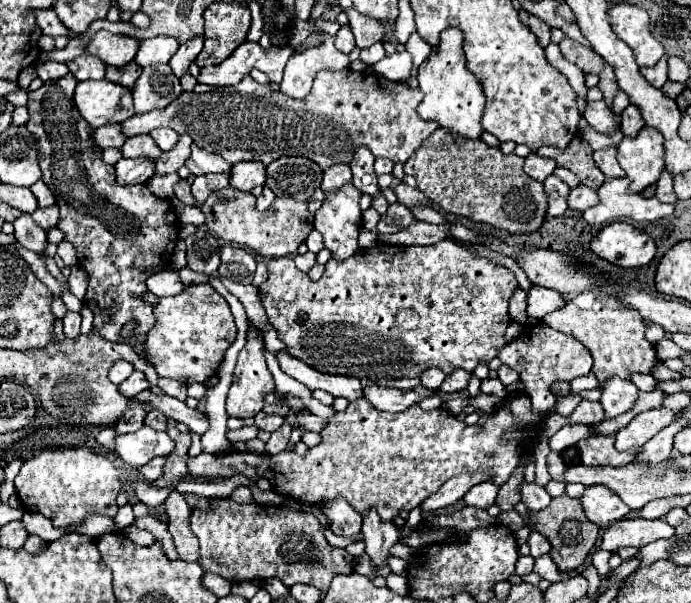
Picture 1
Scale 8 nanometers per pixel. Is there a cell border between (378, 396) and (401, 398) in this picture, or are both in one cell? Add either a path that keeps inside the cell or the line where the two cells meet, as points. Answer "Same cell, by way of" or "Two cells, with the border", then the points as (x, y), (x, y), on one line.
Same cell, by way of (388, 399)

